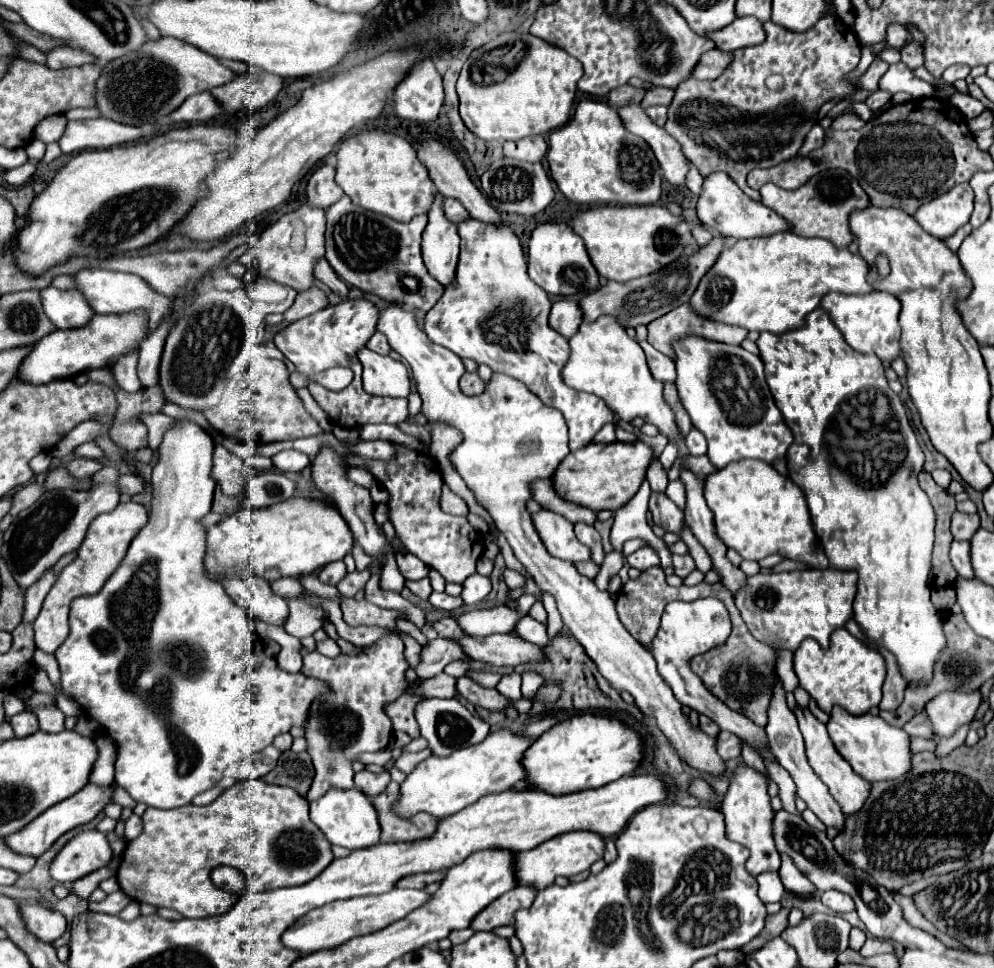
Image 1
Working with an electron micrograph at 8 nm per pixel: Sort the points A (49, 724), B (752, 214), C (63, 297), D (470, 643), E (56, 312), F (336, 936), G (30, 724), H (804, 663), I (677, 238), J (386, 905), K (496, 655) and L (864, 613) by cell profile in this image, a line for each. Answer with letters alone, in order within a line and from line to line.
A
B
C E
D K
F J
G
H
I
L

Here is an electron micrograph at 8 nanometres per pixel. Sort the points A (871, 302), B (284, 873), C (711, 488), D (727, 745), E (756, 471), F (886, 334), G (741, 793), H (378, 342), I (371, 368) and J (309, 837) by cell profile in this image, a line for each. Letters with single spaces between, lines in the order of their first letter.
A F
B J
C E
D
G
H
I

